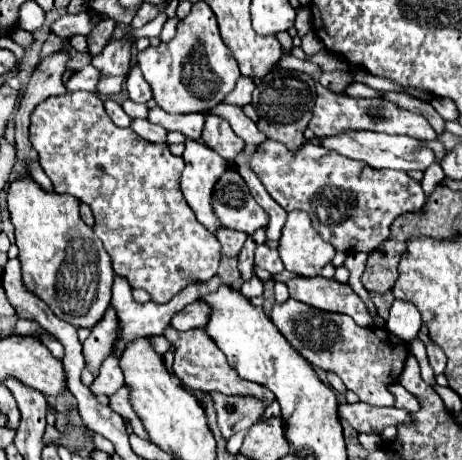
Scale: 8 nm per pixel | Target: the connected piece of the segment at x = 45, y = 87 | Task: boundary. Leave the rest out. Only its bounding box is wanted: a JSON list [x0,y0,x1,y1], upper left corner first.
[16,43,70,177]

